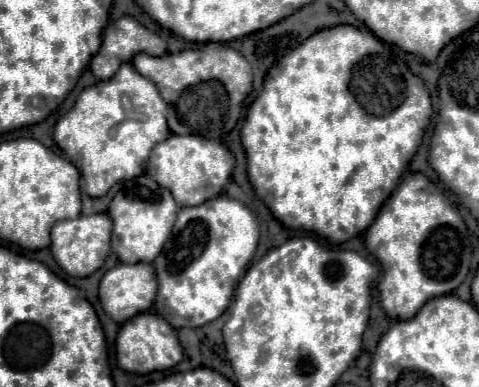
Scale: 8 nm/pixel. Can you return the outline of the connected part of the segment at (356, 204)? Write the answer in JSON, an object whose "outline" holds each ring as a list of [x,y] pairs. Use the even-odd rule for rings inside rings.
{"outline":[[[349,24],[323,28],[323,30],[315,32],[313,36],[309,36],[303,44],[293,48],[289,54],[285,54],[279,60],[279,64],[275,64],[267,72],[261,94],[249,106],[245,124],[241,128],[241,142],[243,142],[245,154],[247,154],[247,172],[249,172],[251,186],[255,190],[255,194],[269,206],[273,216],[283,226],[315,232],[315,234],[327,238],[333,244],[347,242],[347,240],[351,240],[353,236],[365,232],[371,226],[371,222],[375,220],[381,204],[395,190],[395,186],[397,186],[399,178],[403,176],[411,156],[416,153],[417,146],[421,144],[423,130],[425,130],[425,126],[427,126],[427,122],[431,118],[431,112],[433,112],[431,98],[429,98],[429,92],[423,86],[423,80],[419,76],[411,74],[411,70],[407,68],[405,62],[397,60],[397,56],[391,52],[391,46],[387,50],[387,44],[381,42],[373,32],[361,32],[359,28],[349,26]],[[351,104],[359,104],[359,112],[363,112],[363,116],[367,116],[367,120],[363,120],[363,124],[359,124],[359,120],[355,120],[355,116],[351,116],[351,108],[353,108]]]}

